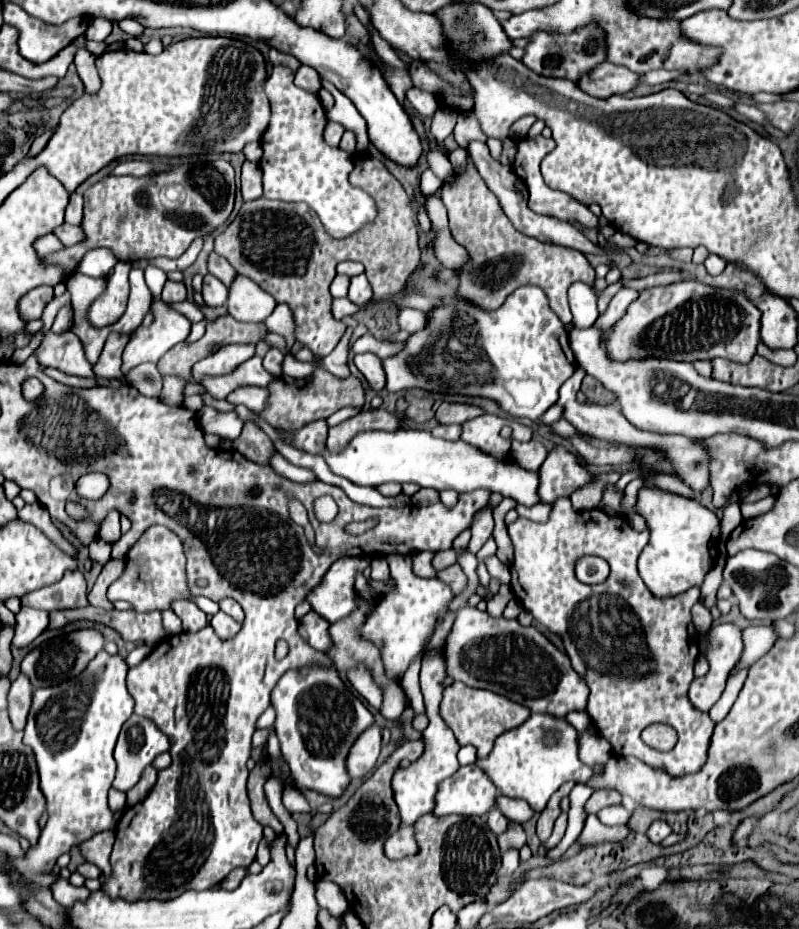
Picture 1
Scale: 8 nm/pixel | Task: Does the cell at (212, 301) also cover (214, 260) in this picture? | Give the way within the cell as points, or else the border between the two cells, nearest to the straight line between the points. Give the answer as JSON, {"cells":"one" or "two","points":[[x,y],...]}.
{"cells":"two","points":[[209,274],[214,275],[215,277],[217,277],[217,279],[220,279],[229,288]]}

